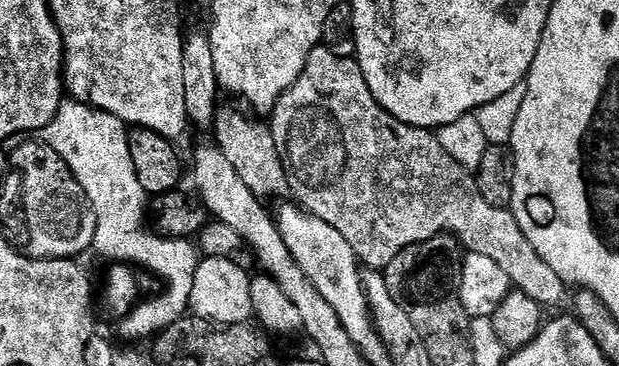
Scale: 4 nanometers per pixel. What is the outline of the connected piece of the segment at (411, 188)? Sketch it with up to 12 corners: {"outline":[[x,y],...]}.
{"outline":[[324,44],[271,115],[288,193],[362,267],[454,234],[566,282],[434,131]]}

